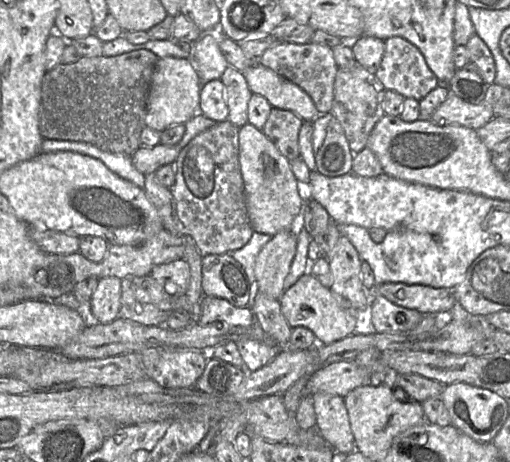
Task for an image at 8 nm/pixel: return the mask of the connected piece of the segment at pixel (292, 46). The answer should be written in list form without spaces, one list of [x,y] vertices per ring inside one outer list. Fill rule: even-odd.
[[[279,42],[267,49],[258,62],[303,89],[312,98],[320,115],[331,113],[334,83],[338,72],[332,48],[311,42],[306,44]]]

